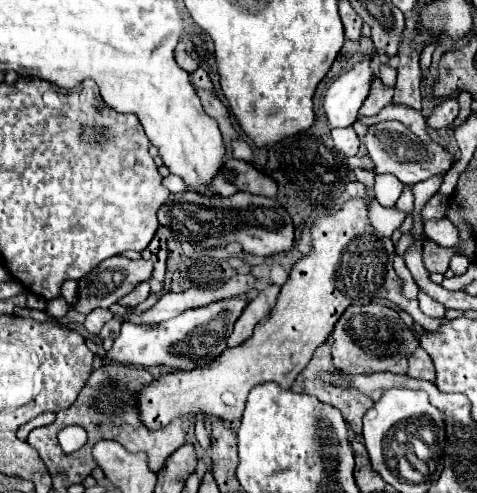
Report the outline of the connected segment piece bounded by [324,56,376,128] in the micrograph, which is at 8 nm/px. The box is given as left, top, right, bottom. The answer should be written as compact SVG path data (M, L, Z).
M366 56L350 72L332 82L324 96L324 110L330 128L346 128L356 122L358 110L370 92L374 76L376 72L372 70L372 60Z

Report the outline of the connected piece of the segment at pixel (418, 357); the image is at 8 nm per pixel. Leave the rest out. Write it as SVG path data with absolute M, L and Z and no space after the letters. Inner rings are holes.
M418 347L408 360L408 376L411 378L420 378L432 383L436 380L434 364L428 353L421 347Z

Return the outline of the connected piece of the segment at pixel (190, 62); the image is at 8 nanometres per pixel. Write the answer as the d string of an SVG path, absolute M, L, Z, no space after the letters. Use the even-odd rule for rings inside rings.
M180 52L175 55L177 64L189 74L194 72L198 67L198 63L190 56L188 52Z

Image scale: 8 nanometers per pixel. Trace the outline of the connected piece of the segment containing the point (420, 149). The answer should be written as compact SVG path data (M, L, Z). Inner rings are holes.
M380 122L370 126L364 136L366 150L376 164L376 174L394 174L406 186L414 186L416 182L428 180L432 176L444 176L456 162L456 158L436 142L422 142L416 134L408 132L400 122Z

